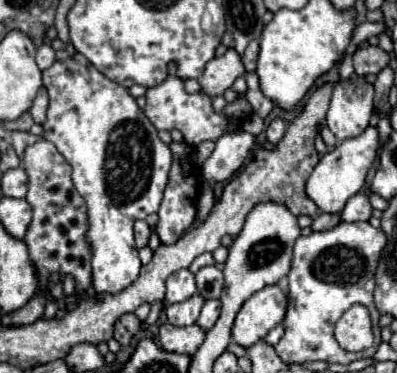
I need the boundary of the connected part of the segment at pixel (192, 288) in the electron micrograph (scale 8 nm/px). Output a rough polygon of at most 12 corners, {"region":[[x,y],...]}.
{"region":[[189,269],[175,271],[167,279],[163,309],[187,301],[197,291]]}

